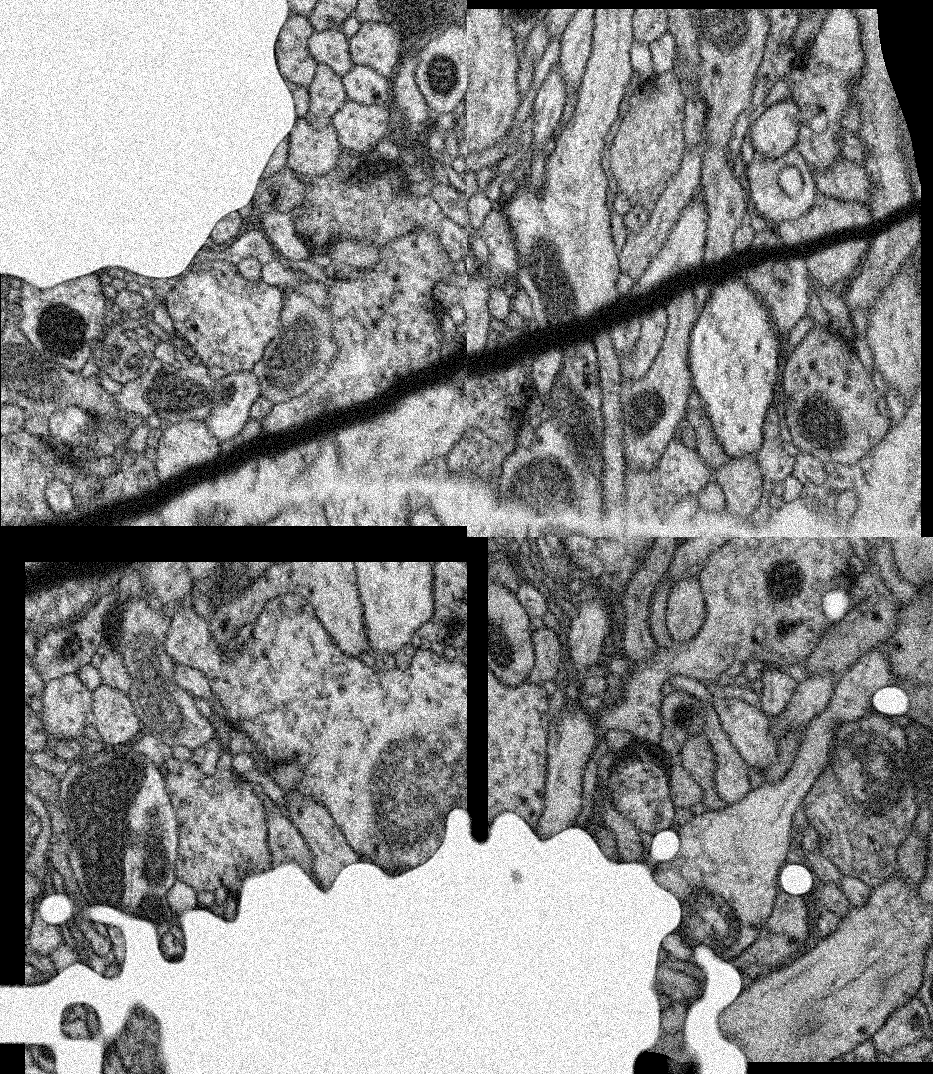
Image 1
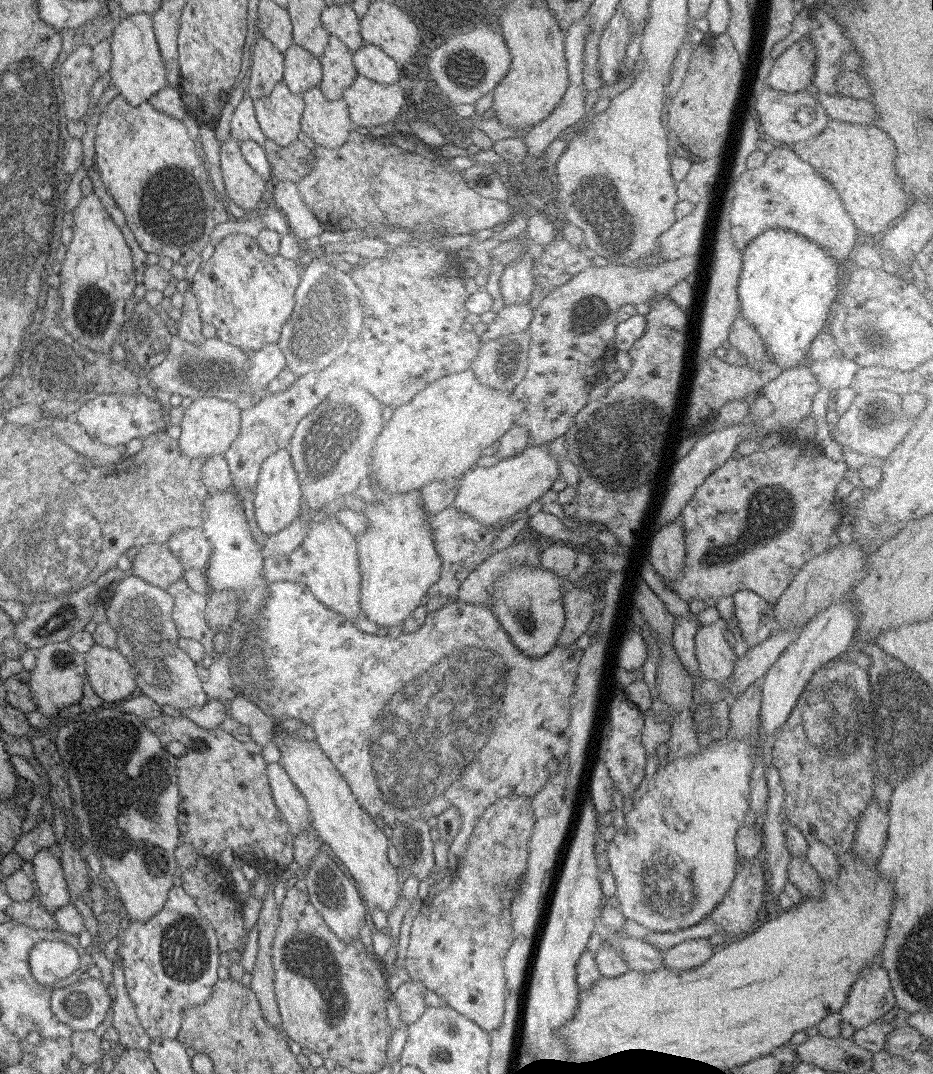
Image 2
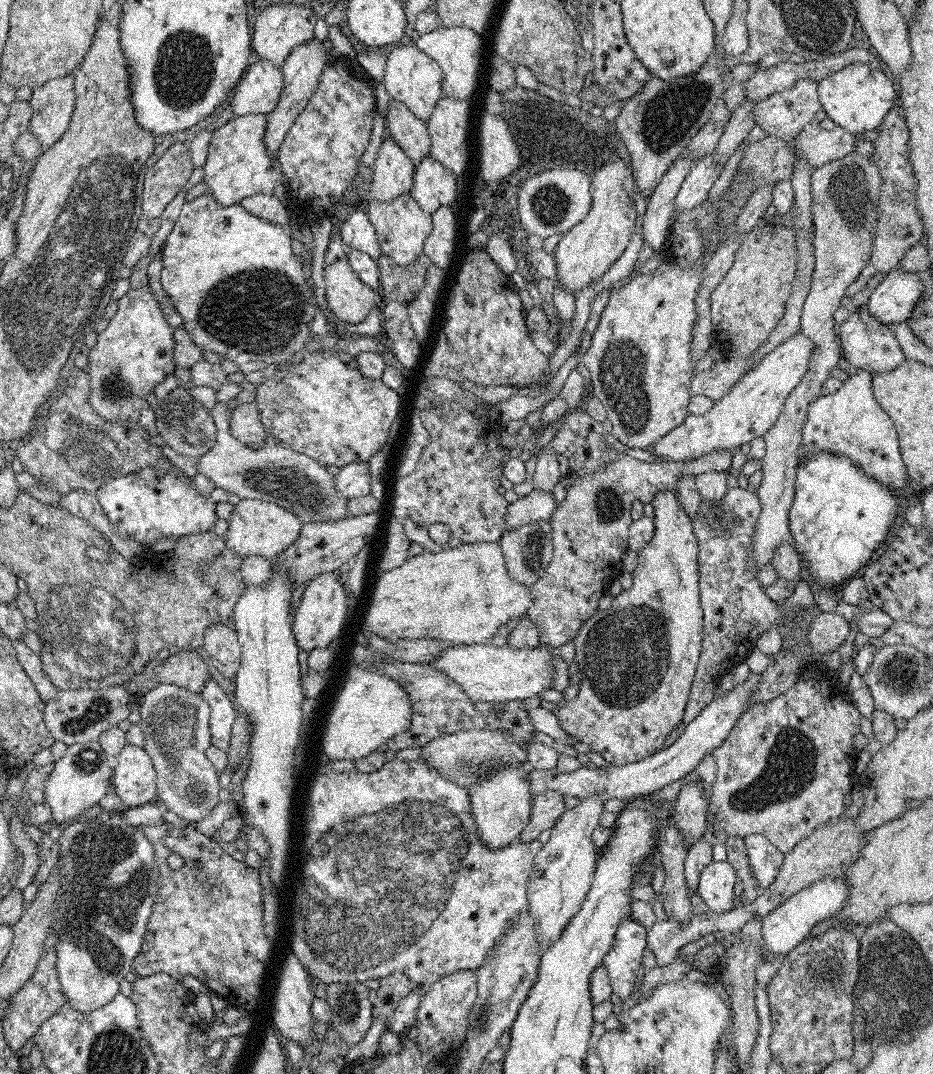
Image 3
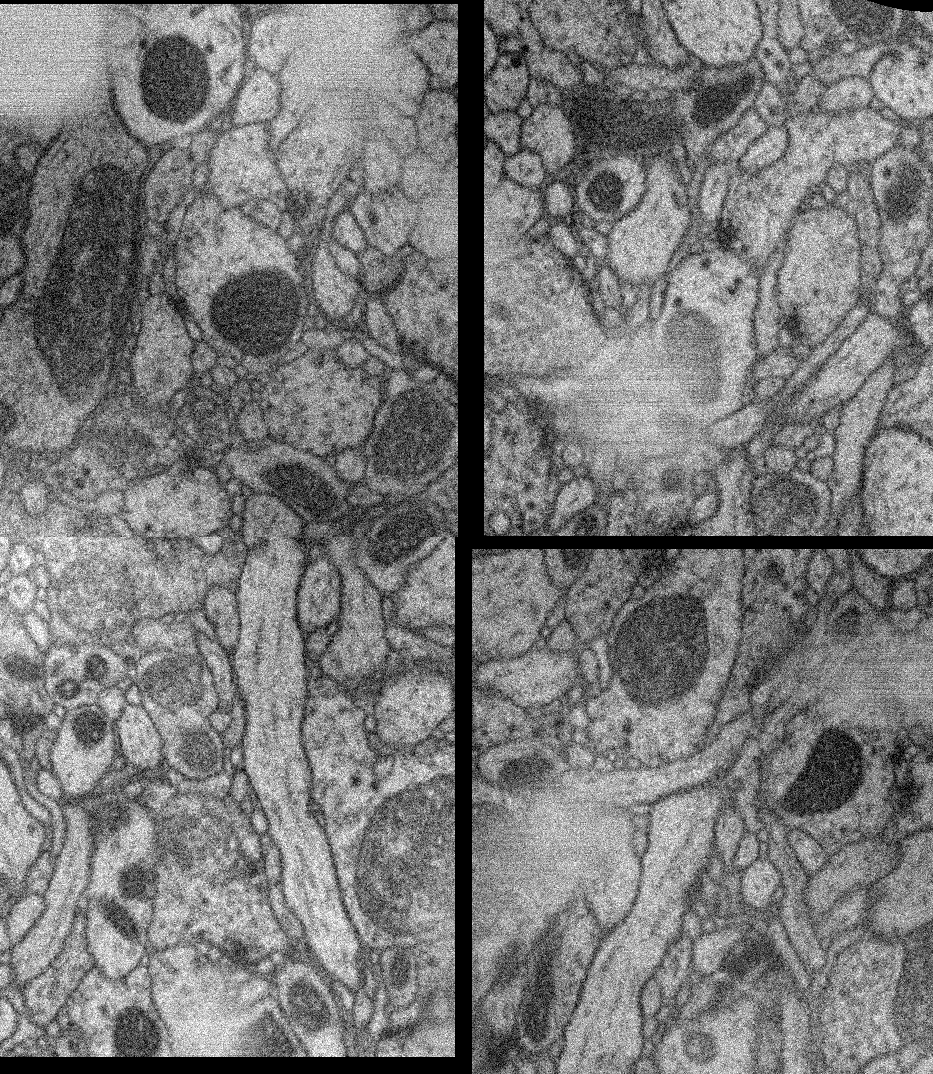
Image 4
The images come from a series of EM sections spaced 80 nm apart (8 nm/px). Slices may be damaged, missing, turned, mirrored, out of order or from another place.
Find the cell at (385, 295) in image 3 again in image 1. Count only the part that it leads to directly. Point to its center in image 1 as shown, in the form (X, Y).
(282, 193)

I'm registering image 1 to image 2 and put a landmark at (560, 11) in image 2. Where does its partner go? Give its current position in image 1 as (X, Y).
(509, 38)

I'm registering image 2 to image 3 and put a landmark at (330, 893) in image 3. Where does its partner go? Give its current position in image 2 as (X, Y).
(391, 750)

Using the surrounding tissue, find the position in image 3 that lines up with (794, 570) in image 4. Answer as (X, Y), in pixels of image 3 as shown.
(745, 572)

